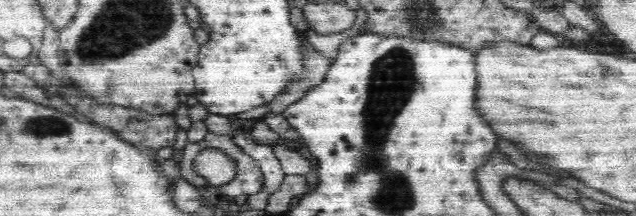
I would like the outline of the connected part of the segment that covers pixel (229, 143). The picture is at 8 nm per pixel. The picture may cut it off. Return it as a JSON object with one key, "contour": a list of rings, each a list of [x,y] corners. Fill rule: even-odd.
{"contour":[[[207,133],[207,149],[217,150],[231,159],[233,177],[227,183],[219,185],[223,195],[255,195],[263,189],[265,178],[262,169],[231,135]]]}

